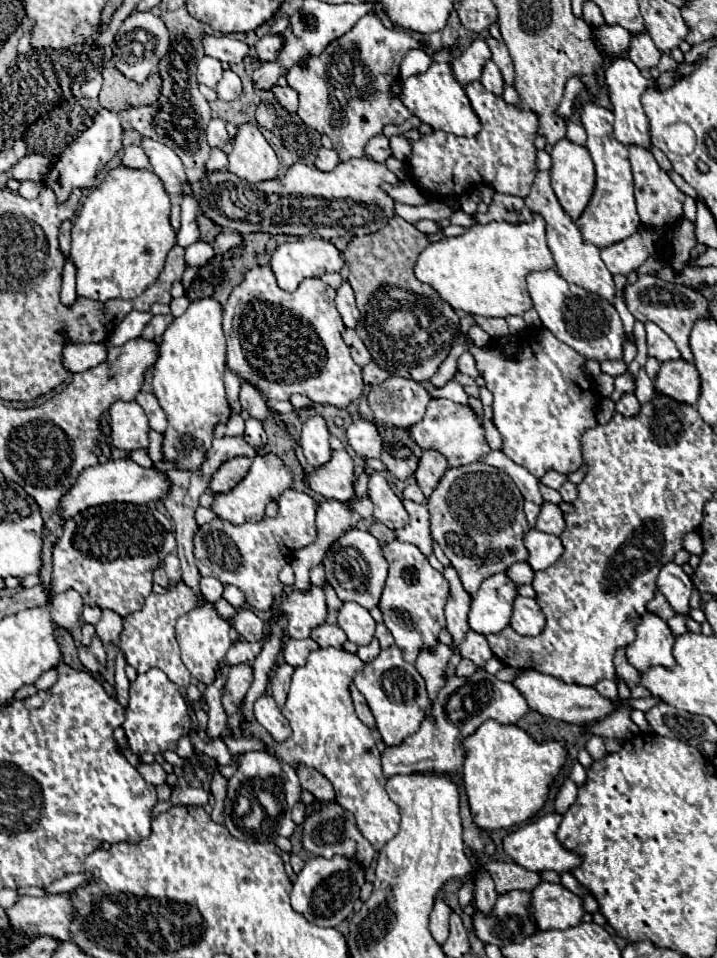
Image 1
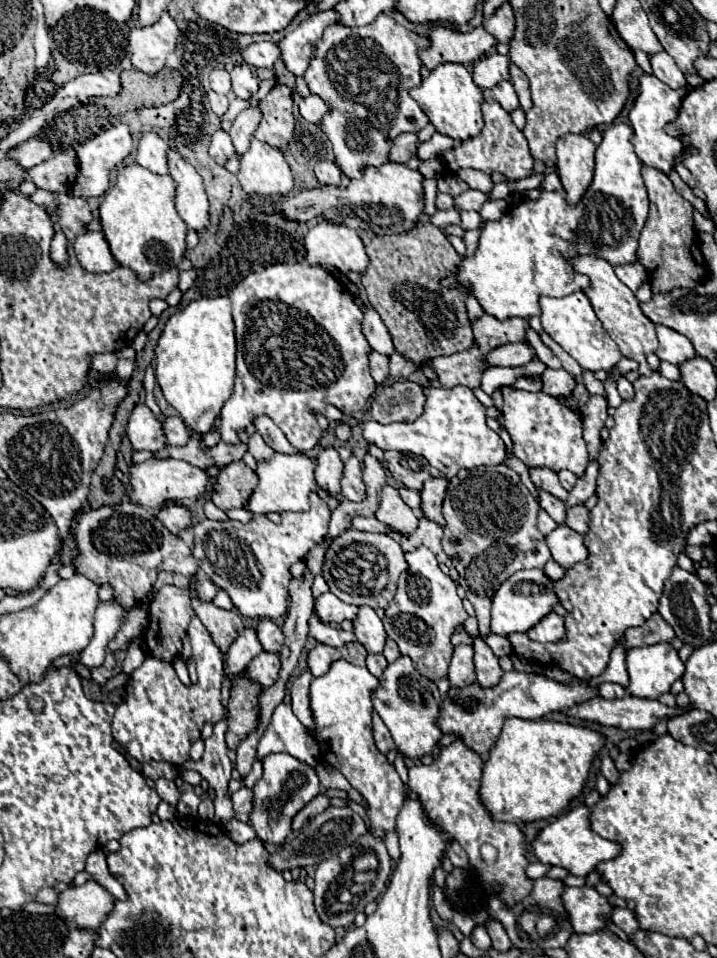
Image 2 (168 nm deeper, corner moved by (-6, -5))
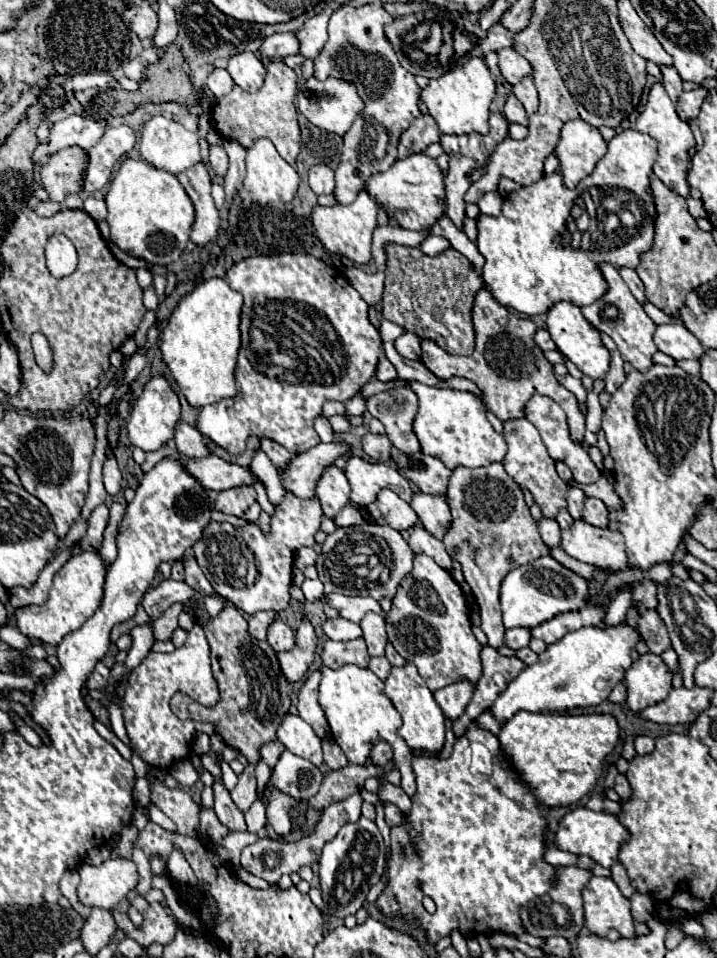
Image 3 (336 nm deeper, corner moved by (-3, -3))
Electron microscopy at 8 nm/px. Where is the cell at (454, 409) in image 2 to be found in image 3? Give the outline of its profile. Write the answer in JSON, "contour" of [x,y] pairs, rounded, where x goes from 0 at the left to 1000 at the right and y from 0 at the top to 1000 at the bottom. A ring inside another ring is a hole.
{"contour":[[[572,398],[572,406],[583,410],[586,425],[577,437],[577,450],[594,475],[611,477],[625,490],[672,487],[703,479],[706,462],[700,454],[692,452],[681,442],[678,425],[669,416],[664,416],[664,412],[650,408],[597,404],[580,398]]]}

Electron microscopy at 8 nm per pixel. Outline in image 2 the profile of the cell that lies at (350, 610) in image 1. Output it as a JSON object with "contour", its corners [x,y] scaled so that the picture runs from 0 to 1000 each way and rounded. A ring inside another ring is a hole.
{"contour":[[[501,634],[501,640],[492,648],[492,661],[498,669],[512,677],[512,682],[531,682],[537,673],[537,657],[531,646],[517,634]]]}

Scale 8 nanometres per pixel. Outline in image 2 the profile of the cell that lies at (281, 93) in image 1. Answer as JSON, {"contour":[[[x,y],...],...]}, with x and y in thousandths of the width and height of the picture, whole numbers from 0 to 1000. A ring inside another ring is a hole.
{"contour":[[[439,99],[420,101],[420,103],[414,103],[414,108],[417,108],[417,118],[420,118],[420,122],[423,122],[425,126],[431,126],[431,128],[439,128],[439,130],[445,130],[448,122],[459,116],[456,110],[450,108],[450,103],[448,103],[448,101],[439,101]]]}

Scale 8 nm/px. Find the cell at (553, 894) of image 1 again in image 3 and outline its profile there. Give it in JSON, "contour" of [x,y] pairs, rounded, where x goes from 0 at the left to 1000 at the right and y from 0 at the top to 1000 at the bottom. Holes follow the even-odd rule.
{"contour":[[[826,915],[815,928],[815,951],[817,968],[845,978],[851,970],[859,970],[868,978],[887,978],[884,957],[879,953],[879,938],[873,938],[862,924],[851,915]]]}

